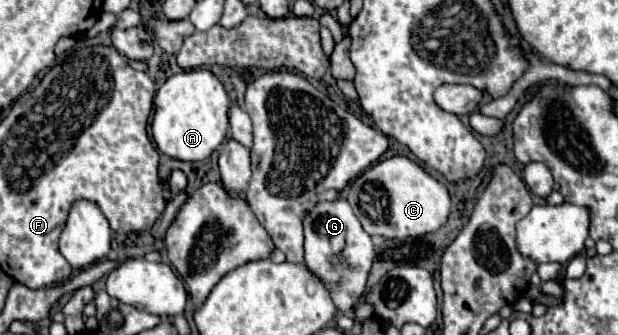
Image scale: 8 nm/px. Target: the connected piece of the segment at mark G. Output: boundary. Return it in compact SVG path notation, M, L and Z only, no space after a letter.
M346 199L320 201L302 217L304 225L304 263L332 291L332 301L342 313L350 313L364 295L366 277L372 267L374 247Z

